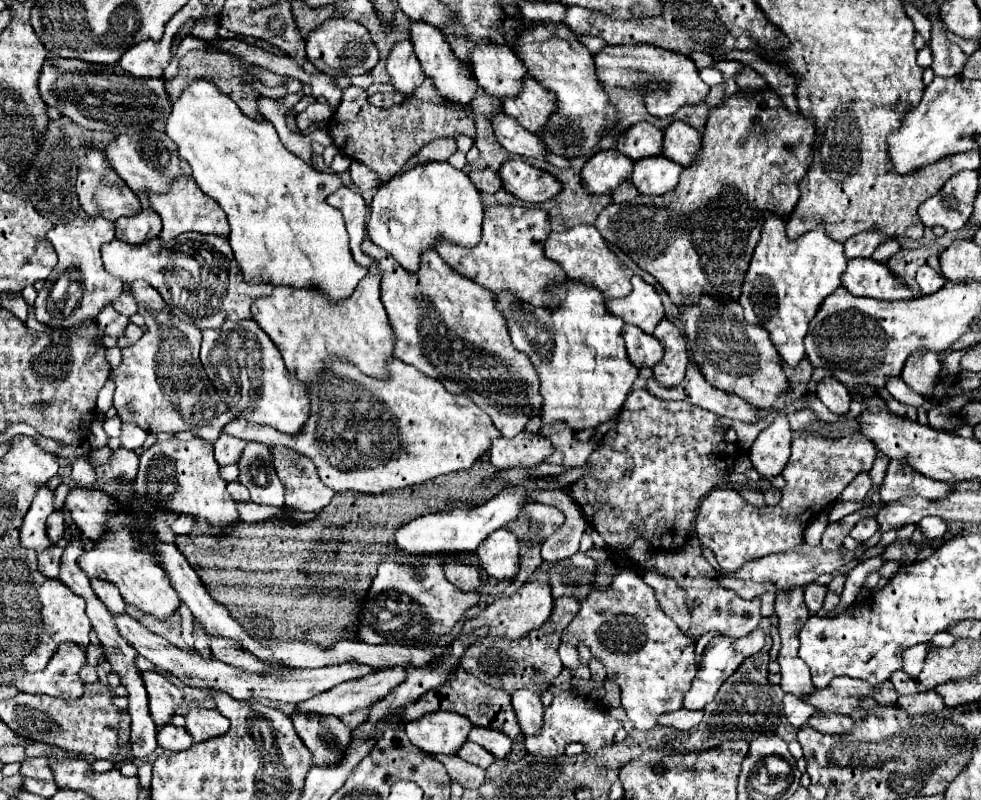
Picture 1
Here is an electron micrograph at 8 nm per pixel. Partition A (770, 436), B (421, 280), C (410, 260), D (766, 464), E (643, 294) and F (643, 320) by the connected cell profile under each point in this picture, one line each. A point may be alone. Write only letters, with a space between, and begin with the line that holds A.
A D
B
C
E F

